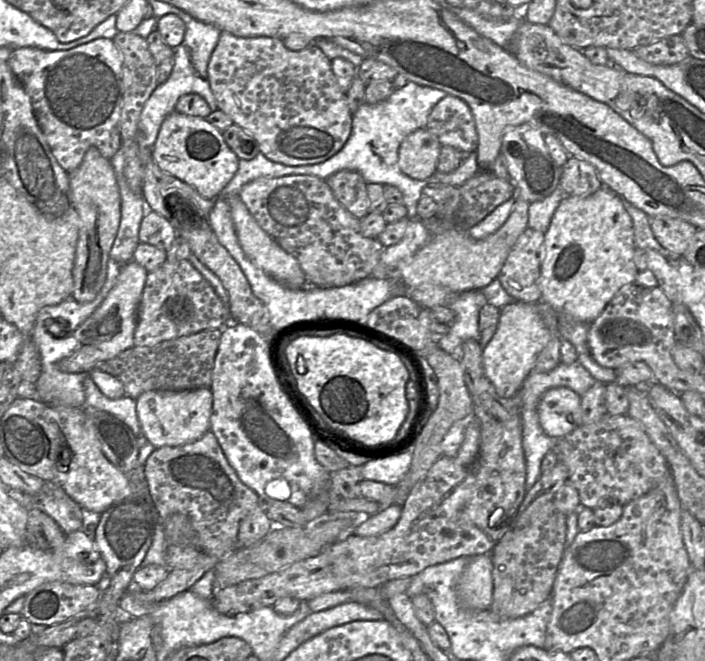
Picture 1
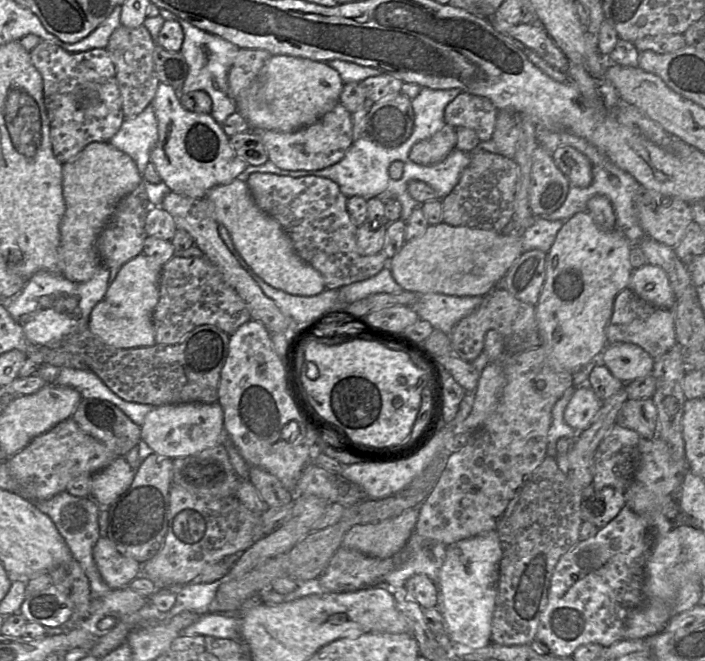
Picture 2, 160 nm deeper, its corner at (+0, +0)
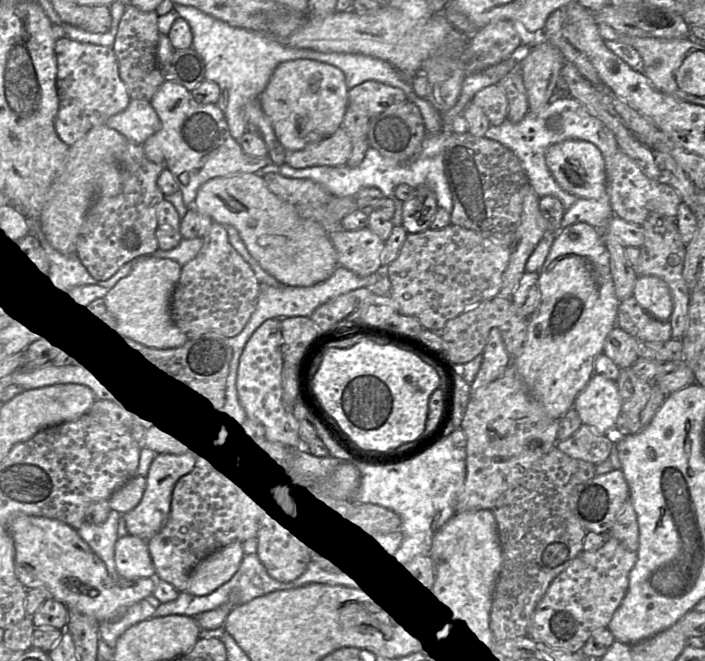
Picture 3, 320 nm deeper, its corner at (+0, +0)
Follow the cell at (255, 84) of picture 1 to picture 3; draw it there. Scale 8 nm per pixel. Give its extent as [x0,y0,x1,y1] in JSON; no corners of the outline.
[285,127,352,169]

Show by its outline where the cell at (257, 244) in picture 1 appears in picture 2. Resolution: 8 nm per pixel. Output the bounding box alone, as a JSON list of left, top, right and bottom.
[205,178,326,296]

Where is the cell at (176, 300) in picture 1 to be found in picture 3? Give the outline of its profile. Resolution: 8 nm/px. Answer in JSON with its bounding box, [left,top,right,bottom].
[170,222,260,340]

